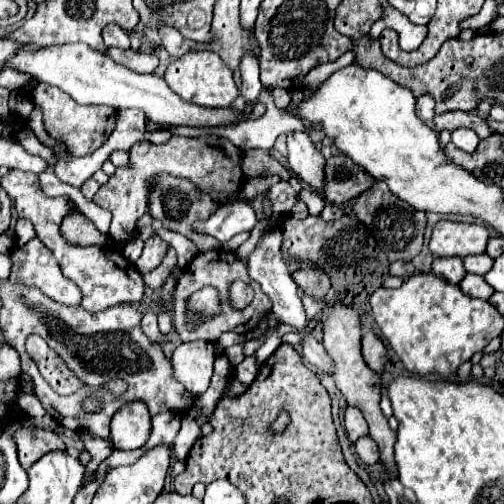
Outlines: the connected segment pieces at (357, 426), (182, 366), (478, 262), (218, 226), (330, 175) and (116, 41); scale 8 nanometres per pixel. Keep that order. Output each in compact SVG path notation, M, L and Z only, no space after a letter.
M348 406L344 410L344 428L346 428L346 434L352 442L356 442L360 436L366 436L368 434L368 426L366 426L366 420L362 416L360 410L356 410L354 406Z
M196 340L180 344L172 354L172 376L192 394L202 394L212 378L214 344Z
M478 254L478 256L466 256L464 258L464 268L470 274L480 274L484 276L492 268L494 260L488 254Z
M236 200L218 208L208 222L196 224L196 230L214 236L220 244L226 244L232 236L252 230L256 224L256 212L248 200Z
M334 154L324 166L324 196L330 204L346 204L374 184L374 178L360 170L354 162L348 162L342 154Z
M110 24L102 30L102 38L104 38L104 44L106 46L116 46L116 48L122 48L122 50L128 50L130 48L130 38L128 34L116 26L116 24Z

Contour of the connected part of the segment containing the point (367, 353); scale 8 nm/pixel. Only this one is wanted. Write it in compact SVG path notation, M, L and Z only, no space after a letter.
M374 332L362 334L362 356L374 372L382 372L386 364L386 346Z

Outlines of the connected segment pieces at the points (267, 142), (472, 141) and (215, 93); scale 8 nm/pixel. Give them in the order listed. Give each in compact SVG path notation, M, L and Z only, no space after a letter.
M262 88L260 96L258 96L258 102L262 102L262 104L267 107L266 112L259 119L251 120L250 122L249 120L246 120L244 123L238 123L230 126L219 126L216 128L194 128L178 125L170 126L170 128L161 128L160 124L154 124L154 122L146 122L146 128L148 128L150 132L160 132L160 130L166 130L166 132L170 132L170 134L172 135L187 137L199 137L205 134L217 135L227 138L237 147L244 148L242 150L249 150L254 148L270 150L274 146L275 140L279 135L294 131L306 131L314 144L318 141L321 141L325 137L324 132L322 132L321 130L306 129L303 123L300 122L300 120L298 120L297 118L294 118L287 113L281 113L281 111L274 104L274 98L272 98L272 90L268 90L268 88Z
M456 130L456 132L452 132L452 142L464 152L474 152L478 148L480 140L478 140L476 132L472 132L472 130Z
M206 50L204 52L188 52L182 58L174 60L168 66L164 80L176 94L180 94L180 98L200 106L232 106L232 102L240 96L240 90L232 80L230 68L220 60L218 54L212 54Z

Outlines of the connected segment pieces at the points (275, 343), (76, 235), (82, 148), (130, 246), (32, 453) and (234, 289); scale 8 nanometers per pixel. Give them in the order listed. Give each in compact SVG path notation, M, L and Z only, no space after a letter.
M268 336L268 338L264 340L264 344L254 352L256 362L262 364L262 362L264 362L264 360L266 360L266 358L268 358L280 344L282 344L282 338L280 338L280 336Z
M80 210L74 214L68 214L62 224L62 236L76 246L104 246L108 242L106 236L100 234L100 230L94 226L90 218L86 218Z
M42 82L37 83L33 92L31 89L29 93L34 106L38 106L42 110L46 132L52 138L64 142L72 156L92 154L94 150L98 150L106 142L106 138L114 130L116 110L112 110L110 106L80 106L80 104L72 102L72 98L68 94L64 94L62 90L56 90L54 86L48 86Z
M128 242L128 244L124 246L122 254L124 254L130 262L134 262L134 260L138 260L140 254L142 254L142 244L144 244L144 242Z
M20 428L16 432L16 446L18 446L20 464L24 470L32 466L32 462L36 462L40 456L52 450L66 450L58 434L54 434L52 430L40 430L40 428Z
M236 280L236 282L230 286L229 297L232 298L232 302L236 304L236 308L244 308L244 306L252 300L252 290L250 290L250 286L246 286L244 282Z

